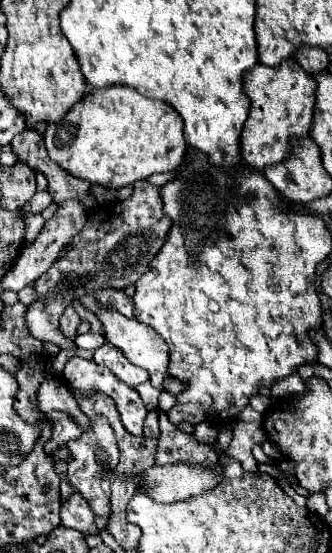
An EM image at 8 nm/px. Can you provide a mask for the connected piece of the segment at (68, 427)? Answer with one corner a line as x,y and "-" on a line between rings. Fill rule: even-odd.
48,412
48,416
54,422
54,432
52,432
52,438
44,446
44,452
48,456
52,456
54,450
68,444
70,438
80,438
82,430
78,428
78,424
70,416
66,416
62,412

